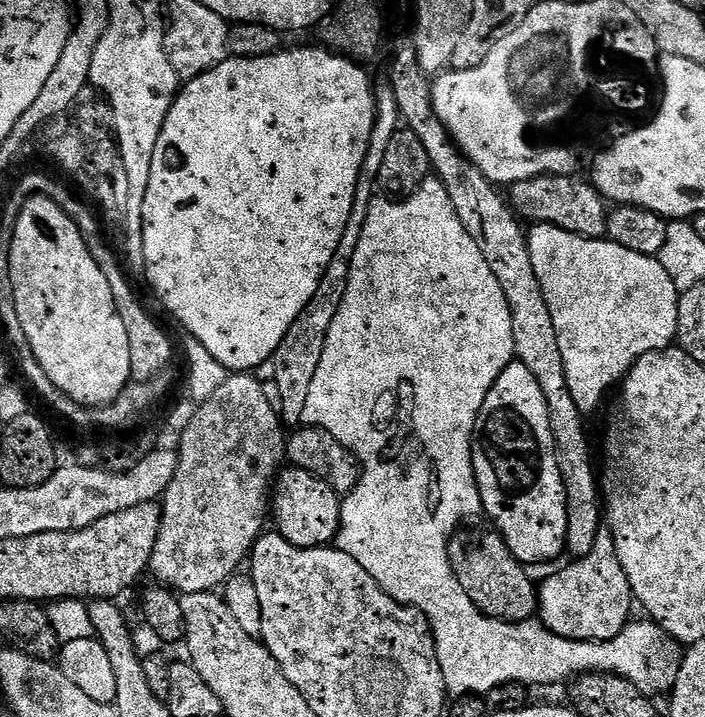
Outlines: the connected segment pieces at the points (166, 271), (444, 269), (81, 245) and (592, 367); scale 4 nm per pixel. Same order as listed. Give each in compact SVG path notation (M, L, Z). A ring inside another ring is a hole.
M323 46L315 47L285 47L269 56L232 56L195 76L177 91L176 100L166 114L162 134L158 134L158 146L154 146L150 182L142 202L142 259L148 280L160 295L165 310L176 316L177 322L188 331L187 335L202 342L202 346L206 346L206 350L210 350L210 354L232 374L252 374L257 371L255 368L263 364L265 367L276 355L278 346L282 346L286 330L294 326L294 318L310 306L310 298L314 298L314 290L318 290L318 282L322 282L322 274L326 274L326 266L330 266L330 258L334 258L338 242L342 242L342 234L346 234L358 178L370 146L370 134L376 121L374 83L357 61Z
M435 178L422 182L417 192L410 196L400 198L373 199L368 207L366 224L362 226L362 238L358 238L358 248L354 250L354 258L350 262L350 278L346 286L346 294L342 298L342 306L338 314L334 314L334 322L330 322L330 334L326 334L326 346L322 350L322 362L318 362L318 371L314 373L314 383L310 385L310 398L306 398L306 410L302 410L302 421L309 428L321 428L326 434L334 434L346 450L355 454L360 464L360 480L352 492L343 497L340 505L340 529L334 541L335 547L340 548L390 598L410 608L416 608L432 628L432 637L436 640L436 653L438 666L442 666L444 691L449 697L470 696L473 694L487 694L500 684L560 684L563 680L571 681L573 678L589 672L607 672L621 676L628 680L639 692L649 698L663 697L671 693L674 682L678 678L682 648L677 641L666 635L663 630L647 618L633 619L618 635L609 640L567 640L554 634L549 628L539 622L525 622L523 624L508 624L504 620L492 620L483 616L470 602L470 594L462 590L454 570L450 566L448 557L448 541L456 535L461 526L467 525L471 516L480 516L484 503L476 485L476 475L472 465L472 435L478 414L482 410L482 402L486 402L486 394L494 382L498 382L498 374L506 370L508 364L513 363L516 351L514 350L514 322L510 322L510 306L506 306L506 294L502 294L502 286L498 286L498 278L494 278L494 270L482 258L482 250L470 234L466 234L466 226L462 226L462 218L458 218L458 210L454 210L454 202L450 202L450 194L446 194L446 186Z
M43 194L29 196L16 219L8 257L10 258L10 282L14 294L14 306L18 310L18 322L22 322L22 331L26 334L26 342L30 342L30 350L34 350L34 358L38 358L38 366L42 366L42 370L46 370L46 378L50 378L50 382L54 382L54 386L58 386L58 390L62 390L62 394L66 394L82 406L88 407L89 404L90 407L99 409L101 406L115 404L116 399L124 392L124 387L132 379L130 334L126 330L124 314L120 311L113 281L108 280L106 274L102 274L100 262L94 258L94 254L90 254L78 226L70 218L70 214L66 214L66 210L62 210L62 206L58 206L58 202L54 202L49 196Z
M532 224L527 229L528 249L530 250L530 266L534 266L534 274L538 274L538 286L542 286L542 298L546 298L546 306L550 306L550 319L554 321L554 334L558 334L558 351L562 354L562 367L566 369L566 386L570 386L570 394L577 404L578 410L591 414L604 400L608 391L615 389L624 377L638 362L640 356L647 352L660 352L675 341L678 326L678 302L680 293L674 282L670 282L670 274L662 270L659 259L655 256L634 254L634 250L626 250L626 246L618 246L610 239L588 240L585 236L570 234L553 224Z

